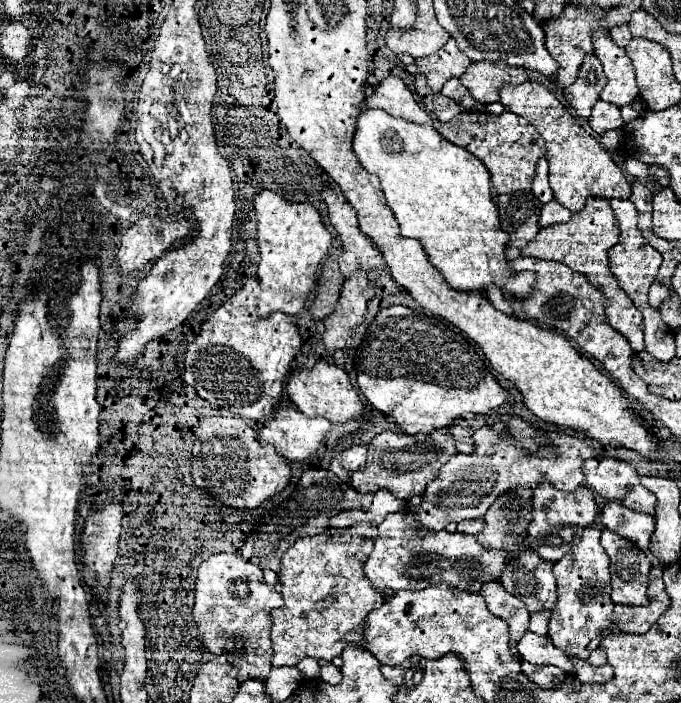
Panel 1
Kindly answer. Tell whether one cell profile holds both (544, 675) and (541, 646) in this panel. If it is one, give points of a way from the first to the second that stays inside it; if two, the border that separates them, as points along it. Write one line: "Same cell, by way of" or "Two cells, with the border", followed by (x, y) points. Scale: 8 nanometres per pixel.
Two cells, with the border (521, 661), (525, 661), (534, 665), (556, 666), (557, 668), (563, 670), (563, 672), (566, 673), (566, 675)

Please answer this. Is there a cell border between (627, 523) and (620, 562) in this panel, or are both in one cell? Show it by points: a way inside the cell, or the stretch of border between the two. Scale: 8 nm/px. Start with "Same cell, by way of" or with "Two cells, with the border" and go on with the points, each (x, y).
Two cells, with the border (607, 527), (609, 530), (616, 532), (616, 535), (619, 535), (622, 539), (632, 540), (632, 543), (637, 544), (643, 550)

